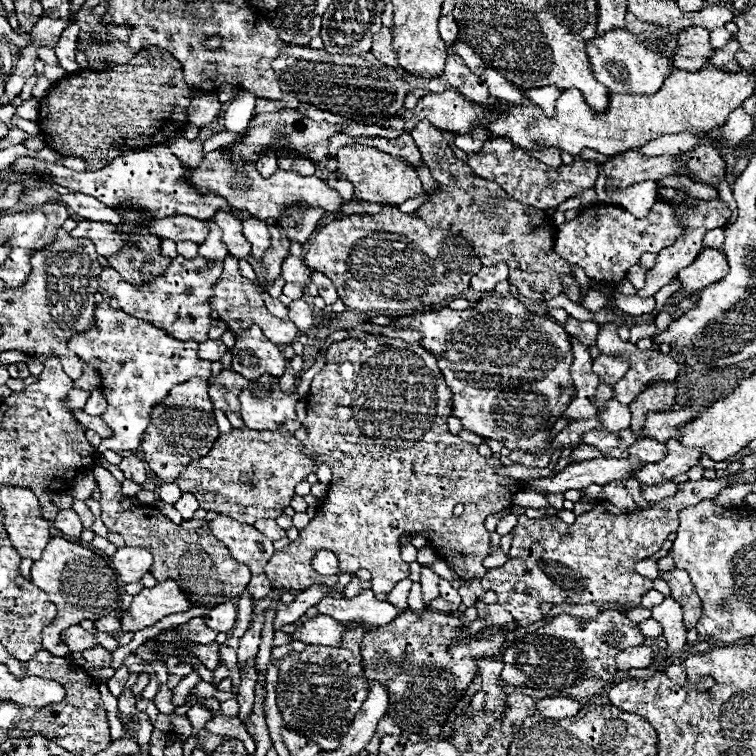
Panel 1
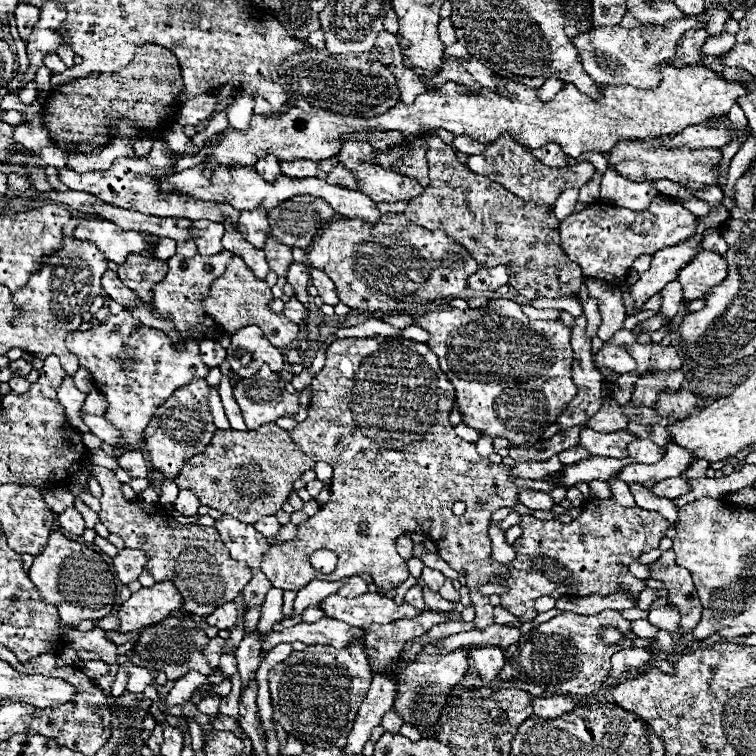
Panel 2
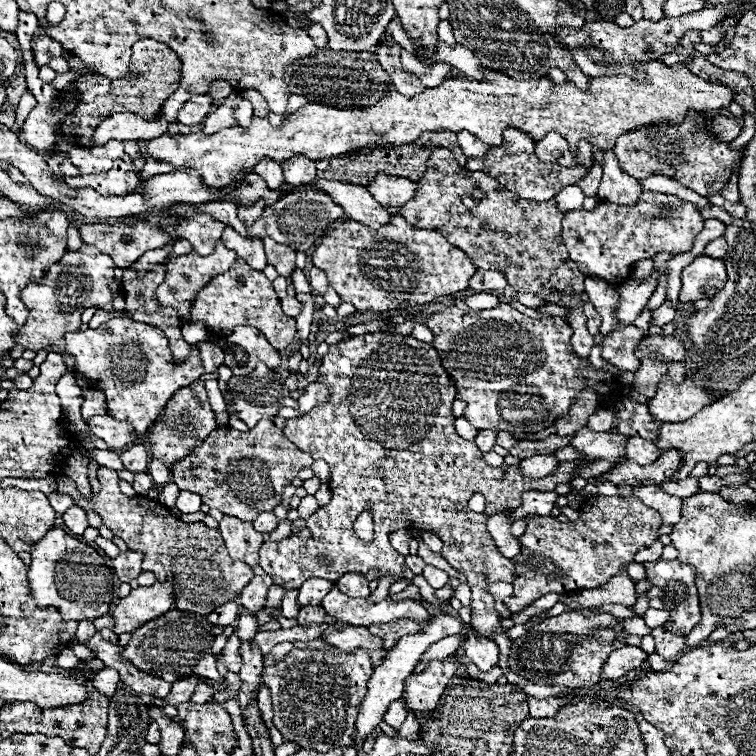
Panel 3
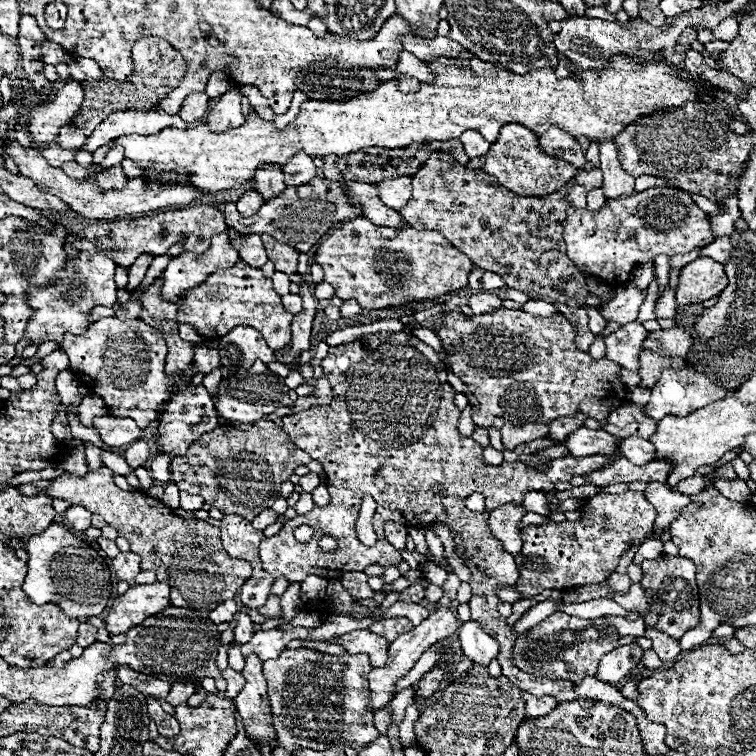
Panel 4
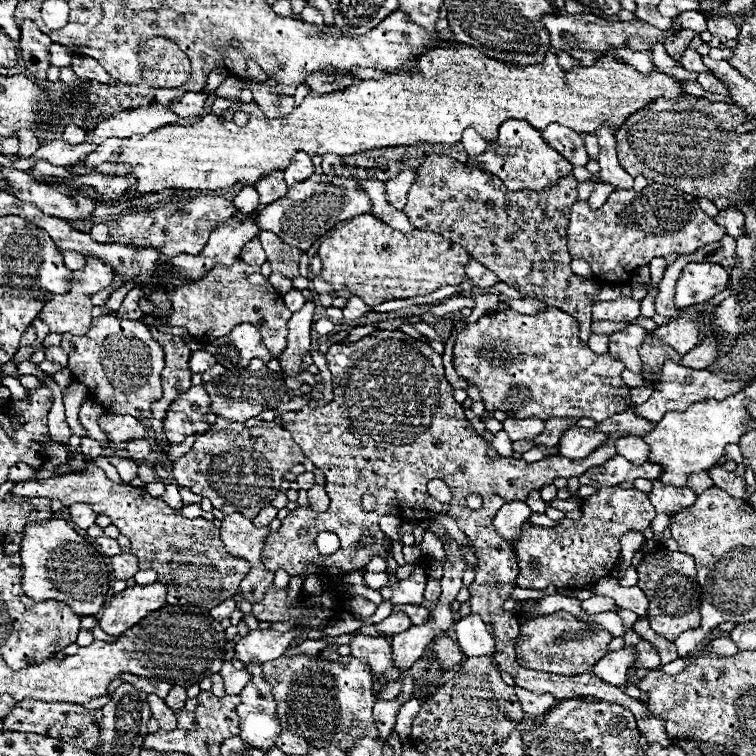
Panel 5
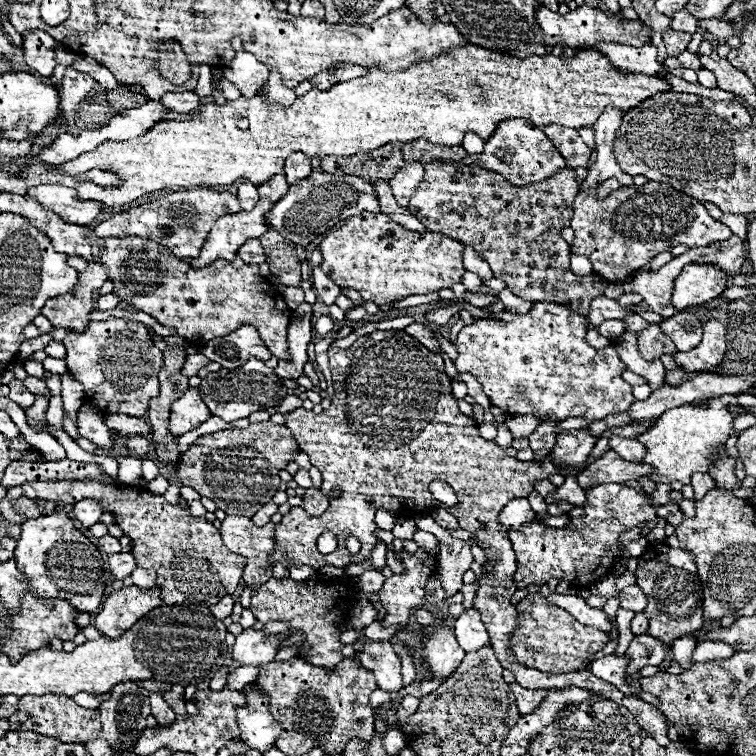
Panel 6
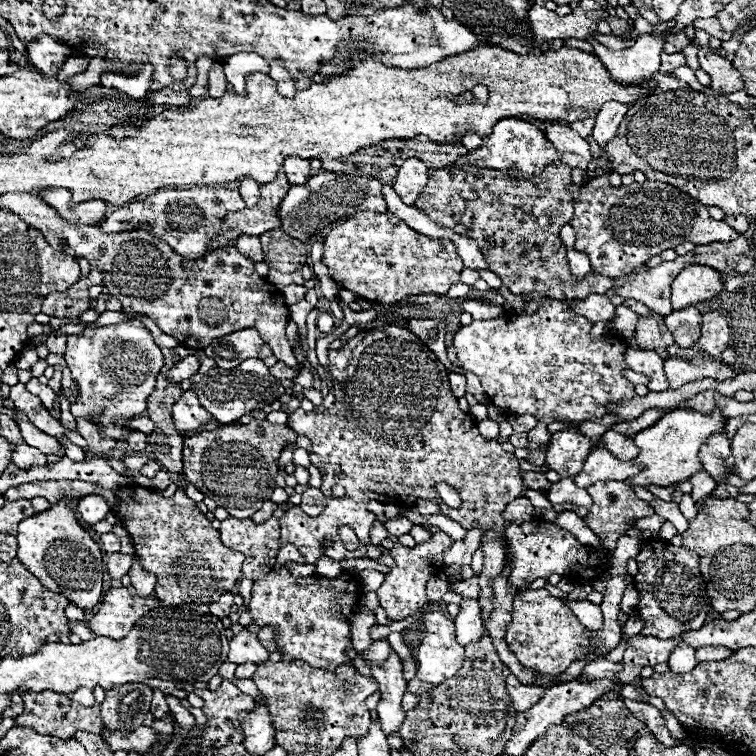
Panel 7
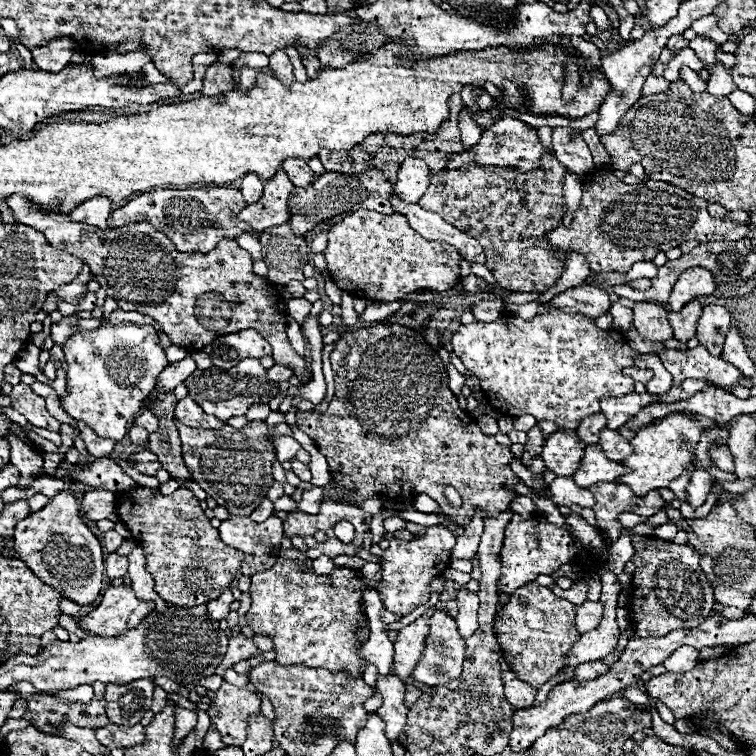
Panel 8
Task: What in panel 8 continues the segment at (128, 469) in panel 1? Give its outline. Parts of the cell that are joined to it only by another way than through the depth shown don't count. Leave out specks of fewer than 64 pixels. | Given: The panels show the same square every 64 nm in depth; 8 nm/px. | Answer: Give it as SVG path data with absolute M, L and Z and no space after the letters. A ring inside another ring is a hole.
M130 426L130 430L128 430L128 438L132 440L132 444L136 444L136 446L144 446L144 444L148 442L148 432L142 430L140 426Z

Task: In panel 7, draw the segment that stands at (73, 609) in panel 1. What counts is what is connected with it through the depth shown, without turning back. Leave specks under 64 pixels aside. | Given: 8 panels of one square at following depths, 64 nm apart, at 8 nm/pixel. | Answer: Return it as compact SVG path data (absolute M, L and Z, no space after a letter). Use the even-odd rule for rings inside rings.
M60 500L50 510L30 516L18 524L18 554L16 558L32 572L40 584L54 592L64 594L72 604L90 610L102 596L104 561L98 544L86 530L80 528L72 508Z

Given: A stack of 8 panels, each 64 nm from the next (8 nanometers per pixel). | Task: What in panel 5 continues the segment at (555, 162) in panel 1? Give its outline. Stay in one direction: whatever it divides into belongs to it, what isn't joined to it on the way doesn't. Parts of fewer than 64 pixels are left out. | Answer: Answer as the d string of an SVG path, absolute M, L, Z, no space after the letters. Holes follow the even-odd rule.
M551 123L546 130L542 130L541 135L546 144L564 156L572 166L586 166L588 154L584 150L584 140L578 132L558 123Z

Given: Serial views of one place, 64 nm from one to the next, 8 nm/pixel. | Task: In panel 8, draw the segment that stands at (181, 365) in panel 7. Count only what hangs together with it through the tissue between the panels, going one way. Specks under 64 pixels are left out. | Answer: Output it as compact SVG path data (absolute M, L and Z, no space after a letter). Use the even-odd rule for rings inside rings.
M186 356L184 360L166 366L166 368L162 370L160 378L158 378L158 384L160 384L164 390L174 390L174 388L176 388L178 384L182 384L194 370L196 370L194 358Z

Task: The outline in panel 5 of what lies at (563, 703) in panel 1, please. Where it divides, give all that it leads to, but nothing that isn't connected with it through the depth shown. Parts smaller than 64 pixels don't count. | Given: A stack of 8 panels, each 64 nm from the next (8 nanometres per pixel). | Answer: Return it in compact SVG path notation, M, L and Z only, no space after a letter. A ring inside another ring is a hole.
M516 686L516 694L522 702L522 708L524 708L526 716L532 716L532 718L546 714L556 702L556 698L550 696L550 694L530 694L530 690L522 690L518 686Z

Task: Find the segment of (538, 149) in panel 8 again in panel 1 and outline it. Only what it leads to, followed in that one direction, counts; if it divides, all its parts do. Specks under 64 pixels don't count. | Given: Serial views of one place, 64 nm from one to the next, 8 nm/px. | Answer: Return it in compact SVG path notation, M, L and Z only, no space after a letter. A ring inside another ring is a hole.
M504 136L488 138L480 152L468 156L468 166L484 180L496 182L510 198L540 210L556 208L558 204L580 196L584 190L592 188L598 178L598 164L592 160L576 160L570 164L570 170L552 170L536 158L530 158L522 148Z

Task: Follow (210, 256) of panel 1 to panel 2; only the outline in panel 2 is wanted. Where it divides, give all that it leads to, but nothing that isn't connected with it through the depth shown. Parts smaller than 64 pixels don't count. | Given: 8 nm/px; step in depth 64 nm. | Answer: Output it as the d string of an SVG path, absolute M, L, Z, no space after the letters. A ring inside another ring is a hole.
M196 220L194 230L198 232L196 246L198 246L200 256L214 256L214 254L220 254L224 250L224 246L220 244L222 234L224 234L222 224L210 222L210 220Z

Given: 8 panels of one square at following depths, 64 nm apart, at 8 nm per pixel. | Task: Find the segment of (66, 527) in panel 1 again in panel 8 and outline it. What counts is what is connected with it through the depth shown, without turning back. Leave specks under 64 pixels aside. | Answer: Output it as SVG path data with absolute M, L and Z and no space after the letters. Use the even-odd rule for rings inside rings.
M92 490L82 496L82 514L88 520L104 520L114 512L116 494L110 490Z

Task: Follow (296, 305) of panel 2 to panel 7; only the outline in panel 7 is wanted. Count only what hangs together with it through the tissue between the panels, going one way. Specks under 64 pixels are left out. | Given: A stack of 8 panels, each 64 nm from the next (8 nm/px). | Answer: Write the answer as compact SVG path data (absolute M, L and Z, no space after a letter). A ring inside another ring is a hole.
M290 284L290 286L284 286L282 288L282 294L286 298L286 304L292 306L300 300L304 300L304 294L306 294L306 288L304 286L296 286L296 284Z

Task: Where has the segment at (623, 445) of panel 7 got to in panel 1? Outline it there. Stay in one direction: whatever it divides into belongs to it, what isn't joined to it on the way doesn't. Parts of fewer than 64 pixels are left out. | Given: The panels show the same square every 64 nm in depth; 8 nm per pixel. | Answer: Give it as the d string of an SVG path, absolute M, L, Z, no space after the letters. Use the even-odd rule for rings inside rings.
M642 438L638 442L634 442L634 446L630 446L630 454L642 458L644 462L660 462L662 458L666 458L666 444L656 442L652 438Z

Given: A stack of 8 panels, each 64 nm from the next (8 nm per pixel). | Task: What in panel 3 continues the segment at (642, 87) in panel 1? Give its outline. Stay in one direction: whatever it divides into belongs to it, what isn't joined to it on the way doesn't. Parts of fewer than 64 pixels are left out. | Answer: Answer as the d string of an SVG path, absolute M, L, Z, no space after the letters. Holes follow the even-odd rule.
M704 8L698 14L662 18L660 22L640 20L630 28L620 28L618 24L610 24L610 22L586 22L580 30L568 30L568 28L560 30L560 40L568 46L576 64L582 68L582 72L590 78L624 74L634 80L644 80L646 74L640 74L634 62L660 60L664 54L676 48L676 42L684 36L686 30L700 30L700 32L710 30L710 26L714 26L724 16L726 16L726 10L722 8Z

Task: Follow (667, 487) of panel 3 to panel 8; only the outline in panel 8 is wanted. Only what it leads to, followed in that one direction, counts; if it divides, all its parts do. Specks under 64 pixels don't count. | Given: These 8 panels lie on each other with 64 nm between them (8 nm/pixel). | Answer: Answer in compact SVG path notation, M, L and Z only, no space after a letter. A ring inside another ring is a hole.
M696 468L692 472L692 478L690 478L690 484L686 488L686 494L688 494L688 502L690 506L698 508L706 502L708 494L710 494L710 488L714 484L714 476L710 476L704 468Z

